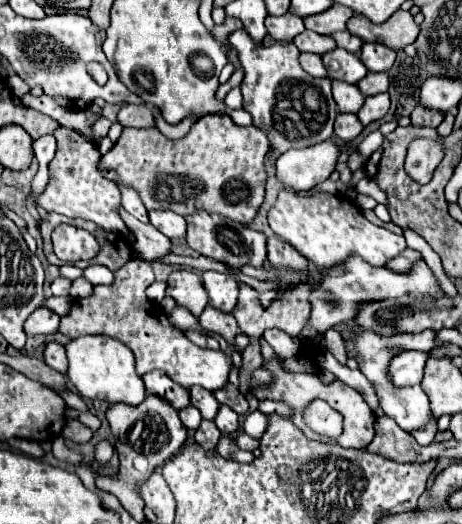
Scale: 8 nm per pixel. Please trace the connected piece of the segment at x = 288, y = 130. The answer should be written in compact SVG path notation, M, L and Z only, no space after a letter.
M236 30L228 34L228 44L236 48L240 66L244 70L244 80L240 84L244 96L244 110L252 114L254 126L266 132L272 148L276 150L272 164L282 152L290 148L306 148L332 136L334 118L338 114L336 102L330 92L332 80L328 76L314 78L304 72L298 64L300 50L294 46L294 42L256 46L244 30Z

